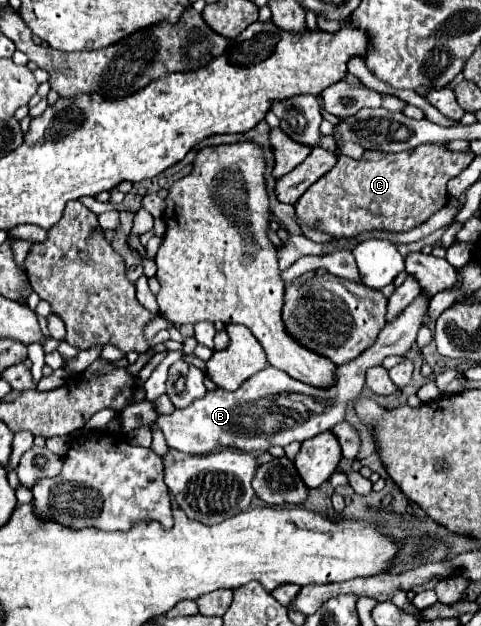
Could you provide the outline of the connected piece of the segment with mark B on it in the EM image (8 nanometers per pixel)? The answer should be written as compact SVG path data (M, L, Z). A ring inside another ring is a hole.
M419 294L409 308L405 308L393 322L389 322L379 332L375 344L369 350L365 350L359 358L347 362L345 366L337 368L337 384L333 388L313 388L291 378L289 374L283 374L273 366L267 366L265 370L243 382L235 392L227 392L223 388L207 392L205 398L195 400L189 408L175 410L169 416L159 416L151 426L157 426L163 432L169 448L175 448L185 454L207 454L221 448L265 452L269 446L287 446L295 440L309 440L343 422L347 406L359 396L363 388L363 376L367 368L379 366L383 358L391 354L403 356L411 348L421 328L421 320L427 306L429 298L425 294ZM297 394L307 396L313 406L307 406L307 398L297 398ZM267 420L271 424L271 434L267 434Z

